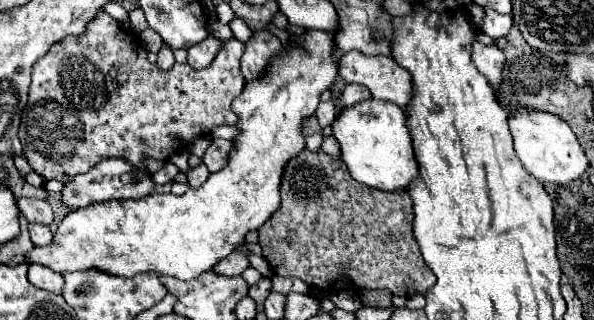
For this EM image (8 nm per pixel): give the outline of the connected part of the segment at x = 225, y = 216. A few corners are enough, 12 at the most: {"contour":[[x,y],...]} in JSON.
{"contour":[[306,30],[232,102],[228,164],[184,196],[74,210],[30,264],[192,280],[280,208],[338,76]]}

